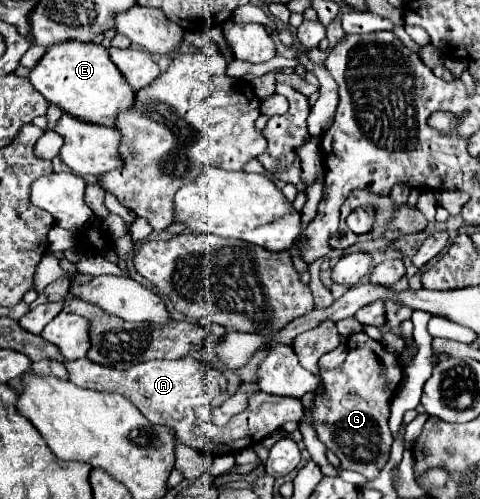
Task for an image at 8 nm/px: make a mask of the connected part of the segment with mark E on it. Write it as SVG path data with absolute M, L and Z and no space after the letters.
M72 40L50 46L44 58L32 68L30 82L50 104L62 108L62 112L68 112L88 124L108 128L114 128L118 114L132 108L134 102L134 90L128 88L124 76L120 76L120 70L112 64L108 50L90 42Z

